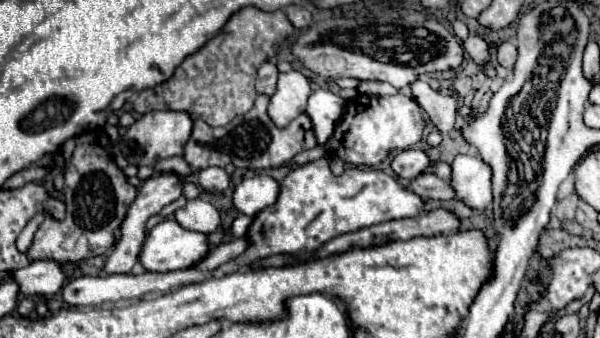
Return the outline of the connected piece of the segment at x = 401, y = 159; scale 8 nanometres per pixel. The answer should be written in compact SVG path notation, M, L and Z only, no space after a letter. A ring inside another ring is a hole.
M406 149L392 159L392 169L398 173L398 177L408 181L424 173L428 167L430 167L430 159L420 149Z

